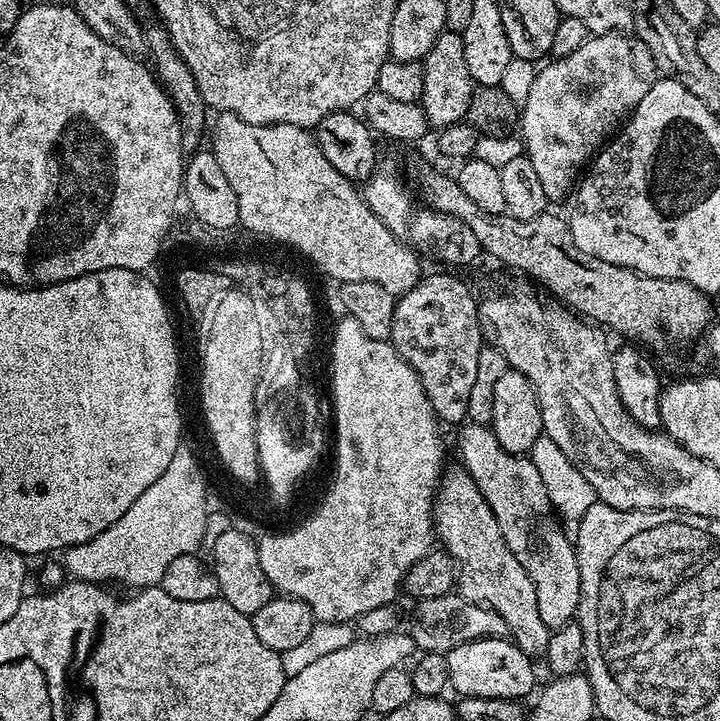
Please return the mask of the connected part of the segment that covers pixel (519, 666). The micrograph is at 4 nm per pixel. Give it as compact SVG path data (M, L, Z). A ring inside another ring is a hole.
M511 639L475 640L458 646L447 653L447 657L448 683L453 689L457 688L461 697L520 700L532 687L537 687L533 661Z

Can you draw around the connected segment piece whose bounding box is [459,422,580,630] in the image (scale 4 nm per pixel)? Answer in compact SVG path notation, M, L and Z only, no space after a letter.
M465 423L460 432L459 463L474 478L486 498L506 546L530 574L538 598L538 614L549 630L573 623L580 596L580 571L576 549L565 532L542 486L542 478L527 455L502 450L491 427Z

